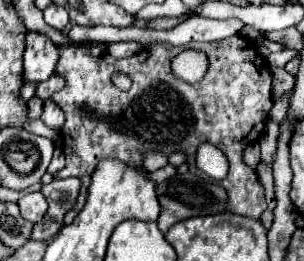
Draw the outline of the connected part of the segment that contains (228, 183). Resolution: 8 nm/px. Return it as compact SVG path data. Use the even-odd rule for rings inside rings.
M239 34L191 48L207 50L209 60L207 74L195 84L183 82L171 72L171 60L181 52L177 46L149 44L139 54L123 60L115 60L106 47L61 46L57 72L65 76L67 84L61 92L55 92L53 102L65 114L61 134L67 166L59 172L59 178L77 176L83 180L81 196L71 214L65 214L65 224L71 224L83 210L91 174L101 160L115 158L133 168L143 168L143 156L147 152L185 152L189 172L227 190L229 212L249 218L259 218L263 214L267 208L263 186L255 170L243 162L243 150L249 140L255 142L263 134L269 110L273 108L269 64L259 58L253 42ZM117 72L131 78L133 84L129 90L119 92L119 88L113 86L111 76ZM201 142L215 144L227 156L229 174L223 180L213 180L197 170L195 150Z

